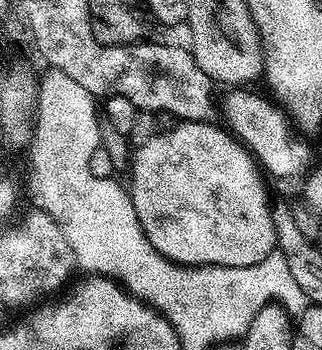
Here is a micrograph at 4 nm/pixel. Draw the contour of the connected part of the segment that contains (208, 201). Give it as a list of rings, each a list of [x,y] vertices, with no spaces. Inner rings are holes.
[[[180,121],[174,130],[168,134],[156,134],[146,141],[146,145],[135,148],[130,159],[130,172],[132,171],[132,183],[130,182],[130,194],[134,201],[134,213],[138,213],[138,221],[146,233],[146,237],[154,249],[172,263],[182,263],[185,267],[237,267],[238,265],[258,265],[269,253],[277,250],[276,230],[272,220],[273,204],[268,203],[268,191],[264,188],[265,176],[258,166],[253,154],[232,133],[223,126],[215,127],[215,122],[183,122]]]

